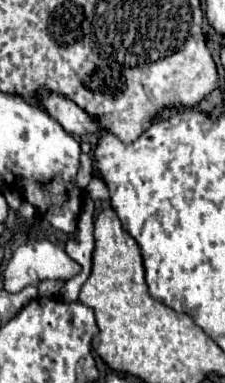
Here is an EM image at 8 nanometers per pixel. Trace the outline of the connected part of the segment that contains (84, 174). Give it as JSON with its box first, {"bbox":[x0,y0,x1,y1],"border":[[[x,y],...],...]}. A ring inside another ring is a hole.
{"bbox":[75,155,93,189],"border":[[[81,155],[81,167],[79,167],[77,177],[75,177],[77,187],[85,189],[85,187],[87,187],[87,183],[91,181],[91,177],[93,177],[93,161],[91,161],[91,157],[89,157],[89,155]]]}

